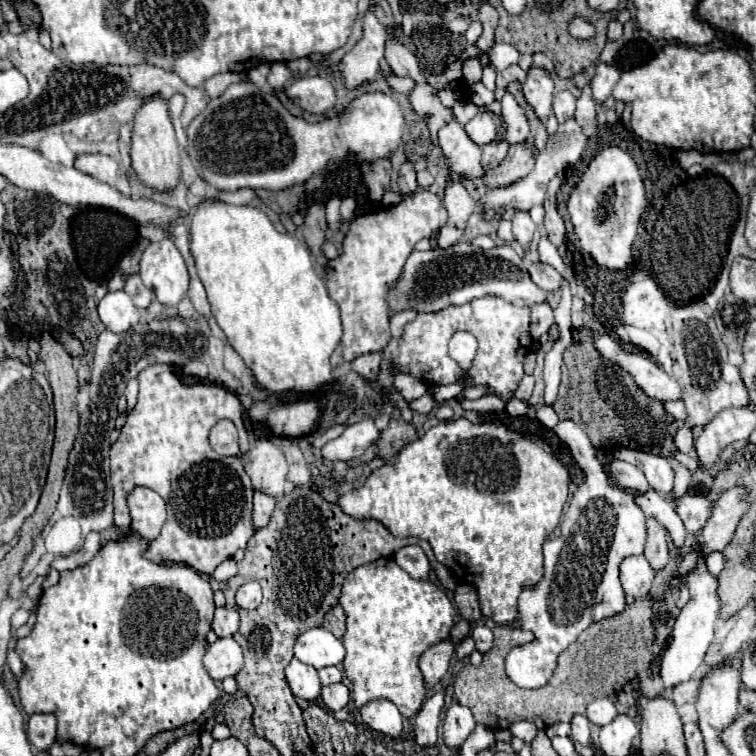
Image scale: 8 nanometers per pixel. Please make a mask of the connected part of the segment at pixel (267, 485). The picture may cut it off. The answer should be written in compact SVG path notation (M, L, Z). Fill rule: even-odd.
M259 438L253 448L241 456L241 460L255 490L269 492L275 498L283 496L287 462L275 440Z

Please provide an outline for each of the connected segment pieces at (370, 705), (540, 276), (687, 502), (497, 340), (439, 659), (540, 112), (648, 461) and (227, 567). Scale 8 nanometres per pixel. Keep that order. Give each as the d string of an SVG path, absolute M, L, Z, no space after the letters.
M371 700L365 706L361 706L361 718L363 722L373 728L373 730L381 730L383 734L391 736L391 738L399 738L401 736L401 712L397 710L397 706L391 700Z
M543 262L531 264L529 266L529 276L539 288L543 288L547 292L553 292L553 290L557 290L561 286L561 274L553 266L543 264Z
M685 494L679 500L675 500L673 506L679 518L683 520L685 528L691 534L699 534L715 508L715 500L711 500L709 494Z
M499 296L475 298L461 306L449 306L439 312L419 312L413 322L409 322L399 338L391 338L383 350L385 360L395 364L397 372L424 378L433 384L453 384L463 376L459 364L447 354L447 344L451 336L459 330L473 334L479 342L477 356L469 368L469 376L475 384L491 386L493 394L501 398L511 398L519 380L523 378L523 360L529 352L529 308L519 308L505 302Z
M447 638L447 640L433 644L431 648L427 648L421 654L421 672L423 672L425 684L429 684L429 688L441 682L441 678L445 676L445 672L449 668L453 652L455 652L455 644Z
M533 64L527 70L527 78L523 82L523 94L525 94L525 100L535 108L535 114L543 122L551 114L553 92L555 92L553 72L549 72L547 68L539 68L539 66Z
M621 444L613 448L613 456L641 468L653 490L671 496L671 492L673 492L673 468L665 456L655 456L655 454L633 450L633 448L627 448Z
M229 558L229 560L221 562L221 564L215 568L213 578L215 578L215 580L219 580L219 582L227 582L227 580L229 580L229 578L233 578L235 574L237 574L237 564L235 564L235 560L233 560L233 558Z

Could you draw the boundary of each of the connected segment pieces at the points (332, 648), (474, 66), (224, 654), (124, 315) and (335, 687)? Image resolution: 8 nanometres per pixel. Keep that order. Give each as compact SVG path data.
M311 628L303 632L295 642L295 658L313 668L337 666L345 658L343 642L325 628Z
M465 58L463 60L463 80L467 84L475 84L481 80L481 66L477 58Z
M219 638L211 644L203 656L203 666L213 680L235 676L241 670L243 652L233 638Z
M115 290L99 302L99 318L111 332L125 332L137 324L139 308L125 290Z
M337 682L337 684L331 684L331 686L325 686L323 692L321 692L321 698L325 702L325 706L333 712L345 708L351 700L351 692L349 688L343 684L343 682Z

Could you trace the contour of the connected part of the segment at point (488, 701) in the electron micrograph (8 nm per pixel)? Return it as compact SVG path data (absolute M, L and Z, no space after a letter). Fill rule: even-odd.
M647 598L629 604L621 614L599 620L591 624L567 650L557 658L557 668L551 680L535 690L525 690L515 686L505 674L505 656L511 648L533 642L533 632L505 624L495 626L495 646L493 652L483 654L481 666L463 666L455 678L455 698L459 704L469 706L475 720L491 730L509 728L513 722L537 722L553 726L557 722L571 722L573 714L585 714L585 706L593 698L615 696L629 680L633 680L641 670L649 668L653 654L653 628L651 628L651 602Z

